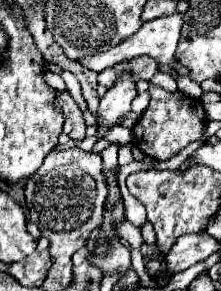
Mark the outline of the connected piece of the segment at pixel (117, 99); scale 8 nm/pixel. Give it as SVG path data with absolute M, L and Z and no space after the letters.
M121 76L99 102L99 128L119 126L119 120L131 112L131 102L137 96L131 76Z

